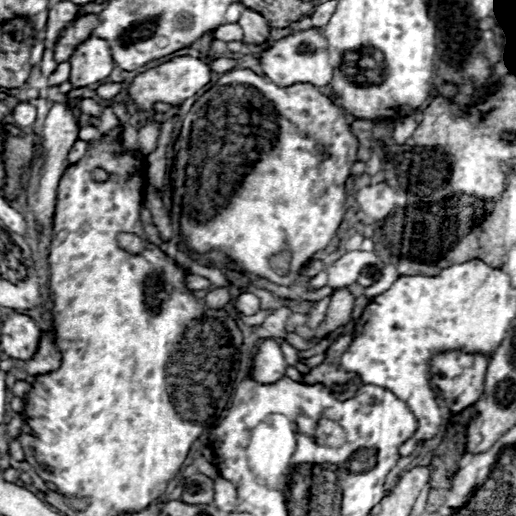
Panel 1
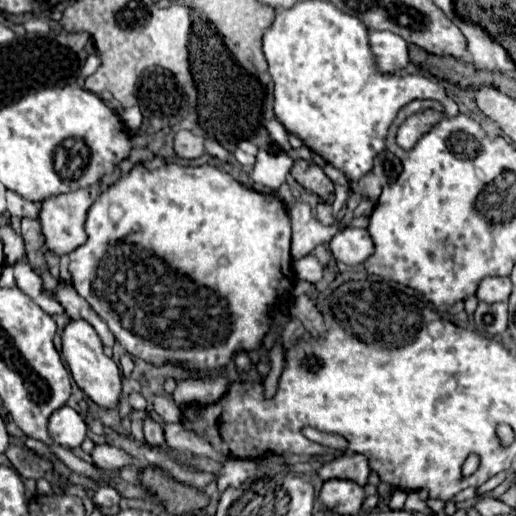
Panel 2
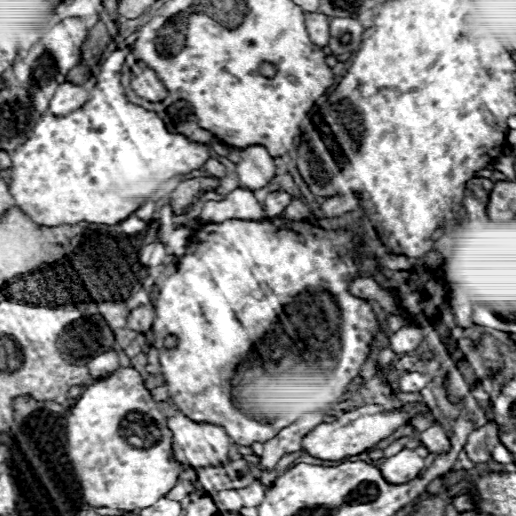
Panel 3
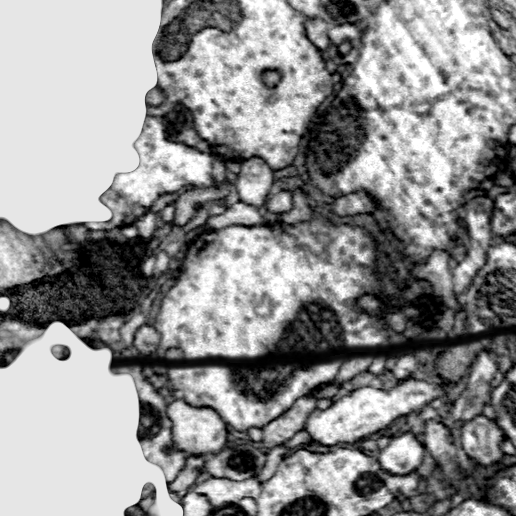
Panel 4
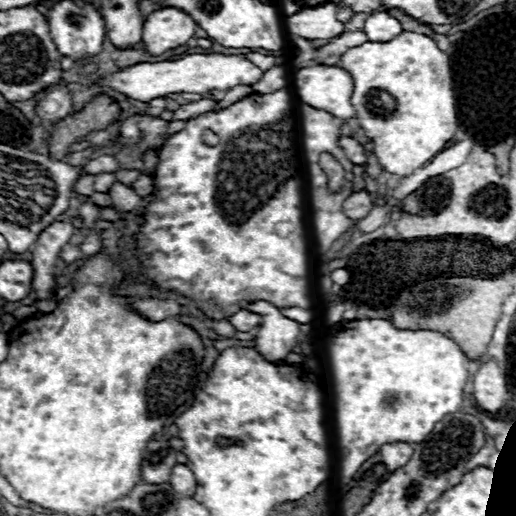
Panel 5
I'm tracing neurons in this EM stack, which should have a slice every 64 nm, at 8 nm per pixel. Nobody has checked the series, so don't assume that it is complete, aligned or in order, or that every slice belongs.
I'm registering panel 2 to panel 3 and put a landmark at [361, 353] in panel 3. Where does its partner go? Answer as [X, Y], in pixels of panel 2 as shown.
[176, 372]

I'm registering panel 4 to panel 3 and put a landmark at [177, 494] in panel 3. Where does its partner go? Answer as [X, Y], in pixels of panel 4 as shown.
[175, 485]

